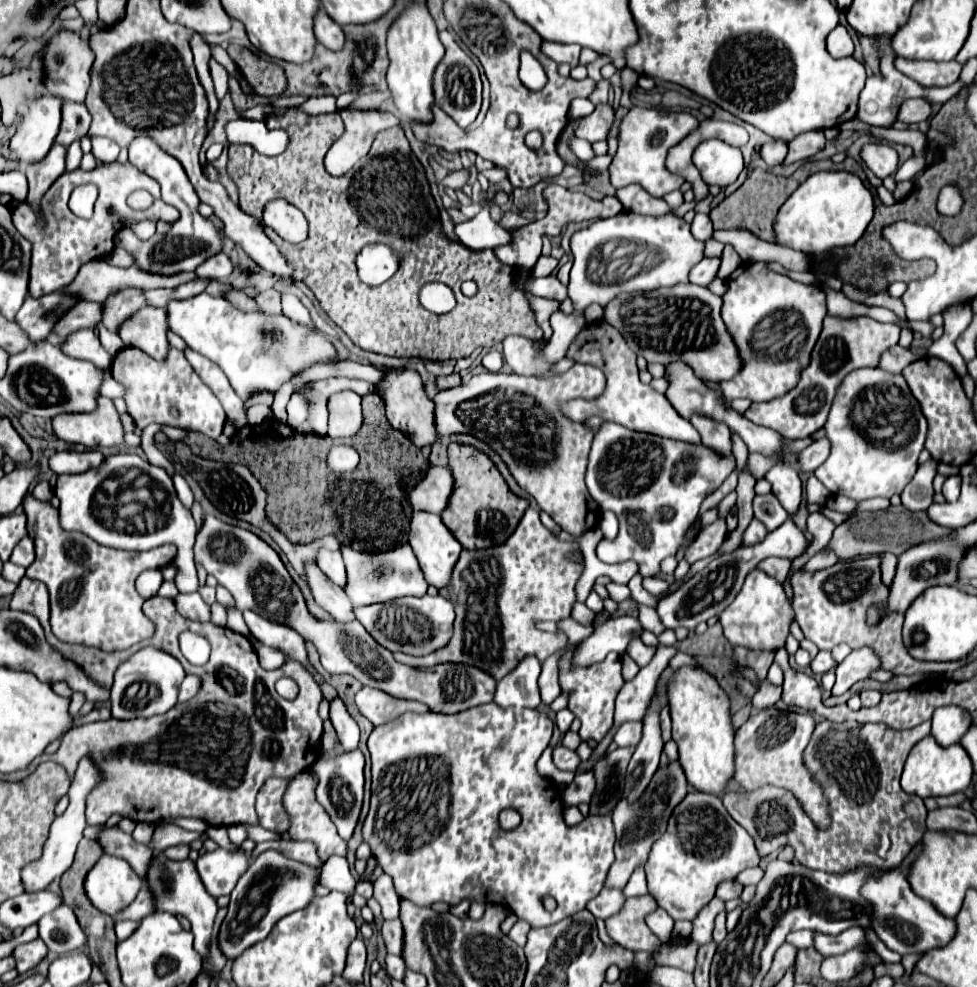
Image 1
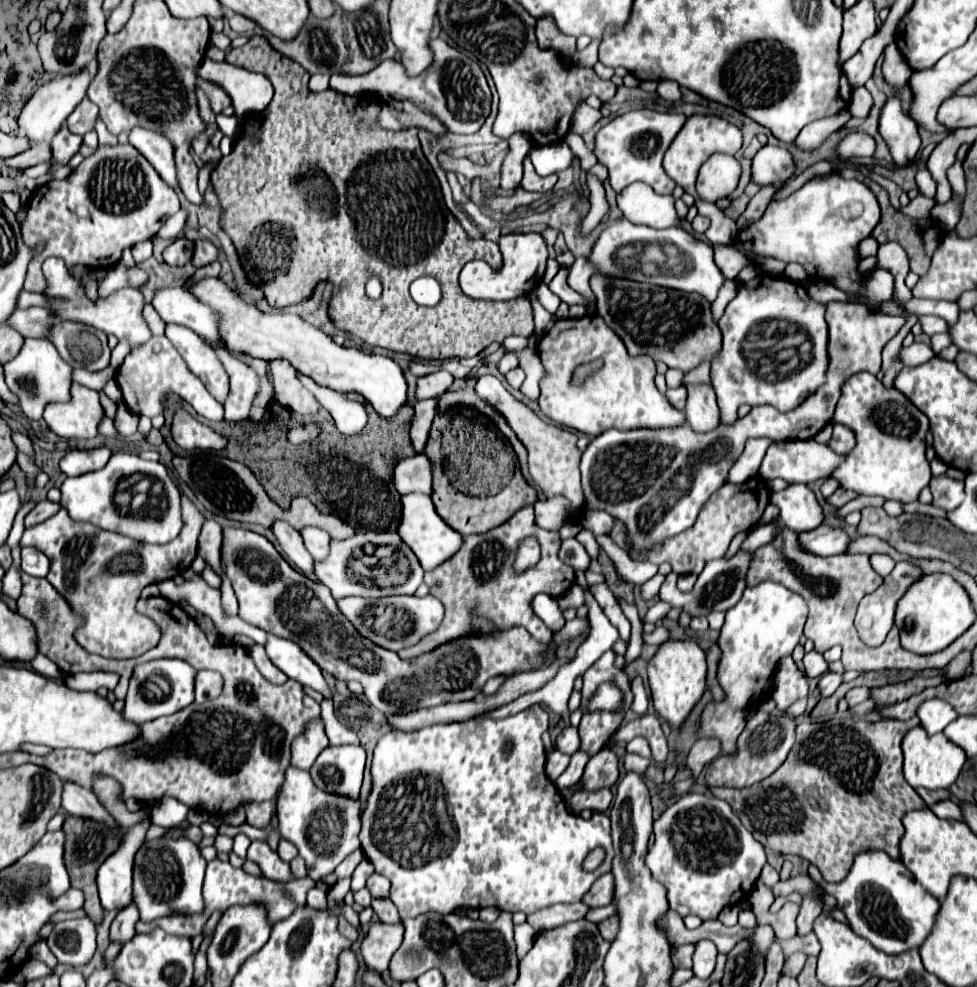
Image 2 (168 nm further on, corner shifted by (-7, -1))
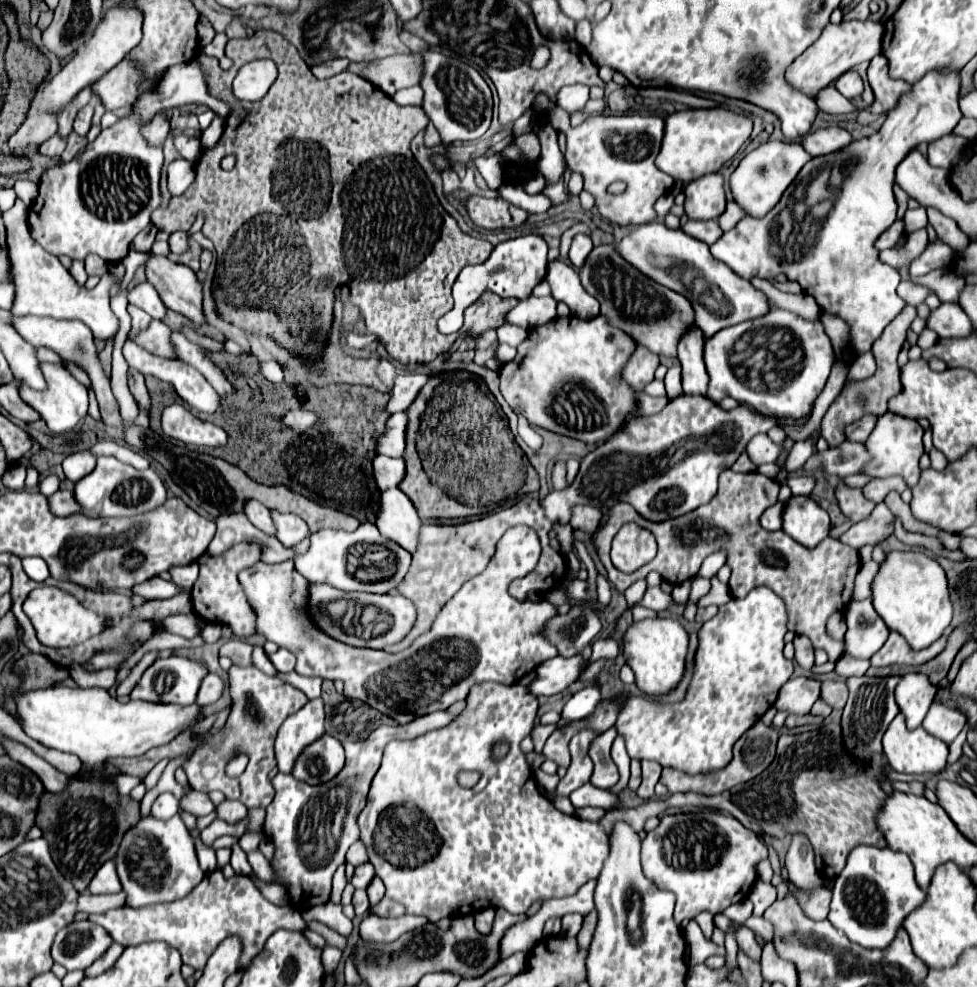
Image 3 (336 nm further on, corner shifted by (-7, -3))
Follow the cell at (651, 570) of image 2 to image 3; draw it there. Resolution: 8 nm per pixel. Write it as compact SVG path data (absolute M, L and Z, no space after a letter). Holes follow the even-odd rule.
M637 580L635 584L631 584L627 590L625 590L625 600L627 600L627 606L633 608L635 604L639 604L643 600L643 594L645 594L645 580Z

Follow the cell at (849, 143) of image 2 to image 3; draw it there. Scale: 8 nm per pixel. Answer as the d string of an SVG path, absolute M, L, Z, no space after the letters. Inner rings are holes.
M829 126L829 128L819 128L819 130L803 136L801 146L807 154L821 156L821 154L829 154L837 148L843 148L849 142L851 142L851 134L847 130L843 130L839 126Z

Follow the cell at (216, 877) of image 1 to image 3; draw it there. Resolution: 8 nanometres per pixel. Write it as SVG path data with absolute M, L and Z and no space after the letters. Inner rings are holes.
M209 872L205 880L201 880L201 884L181 900L149 904L143 908L123 906L105 914L91 914L89 920L103 926L113 936L113 940L123 948L143 942L163 940L181 952L183 964L189 964L195 970L203 968L209 956L213 954L213 950L217 948L217 944L229 936L241 938L243 948L241 948L239 968L249 968L253 958L263 950L267 938L275 930L283 928L291 932L303 932L307 928L305 920L295 908L271 904L257 890L251 878L233 876L227 880L221 872Z

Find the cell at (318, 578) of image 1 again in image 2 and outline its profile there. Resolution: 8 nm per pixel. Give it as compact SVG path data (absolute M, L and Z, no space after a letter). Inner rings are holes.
M277 520L273 524L273 534L277 536L283 552L287 554L287 558L309 578L315 578L315 570L313 570L313 556L307 552L303 538L299 532L295 532L287 522Z

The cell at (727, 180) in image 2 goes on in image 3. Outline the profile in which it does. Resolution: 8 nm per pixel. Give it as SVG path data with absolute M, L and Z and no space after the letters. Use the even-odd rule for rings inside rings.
M705 174L685 186L685 214L689 220L717 220L725 212L721 174Z

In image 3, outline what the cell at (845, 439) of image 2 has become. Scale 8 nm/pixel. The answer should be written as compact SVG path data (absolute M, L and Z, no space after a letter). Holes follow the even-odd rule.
M863 416L861 420L849 424L849 428L847 428L847 440L865 442L869 438L869 434L873 432L875 422L877 422L877 416Z

